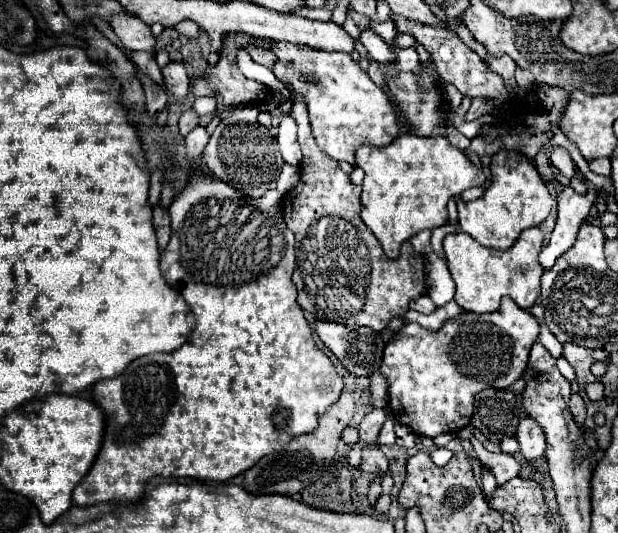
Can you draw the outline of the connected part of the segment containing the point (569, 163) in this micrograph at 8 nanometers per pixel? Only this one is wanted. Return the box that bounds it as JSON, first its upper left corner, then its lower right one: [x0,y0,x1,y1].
[549,146,579,178]

